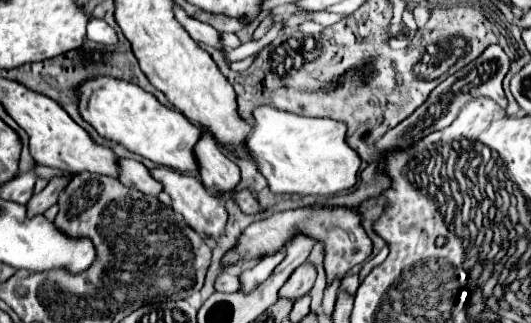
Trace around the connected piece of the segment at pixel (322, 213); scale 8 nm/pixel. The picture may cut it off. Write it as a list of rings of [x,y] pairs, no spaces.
[[[304,207],[304,209],[292,209],[292,211],[282,211],[282,213],[274,213],[268,219],[256,221],[252,223],[240,237],[238,247],[234,251],[230,251],[224,261],[226,263],[238,263],[250,257],[258,257],[258,255],[268,255],[268,253],[276,253],[280,251],[288,241],[290,235],[294,233],[306,233],[314,239],[318,239],[324,247],[326,247],[326,259],[324,259],[324,269],[328,273],[328,283],[332,283],[332,279],[336,275],[344,277],[346,271],[350,271],[354,265],[366,261],[370,249],[372,249],[372,241],[368,239],[368,235],[362,229],[360,223],[360,215],[354,209],[346,209],[346,207],[334,207],[334,209],[324,209],[324,207]]]

